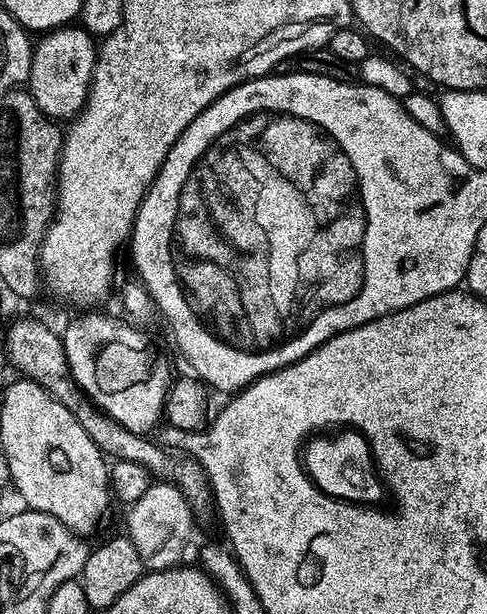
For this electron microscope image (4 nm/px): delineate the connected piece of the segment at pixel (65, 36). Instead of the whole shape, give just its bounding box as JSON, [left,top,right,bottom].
[27,25,98,121]

